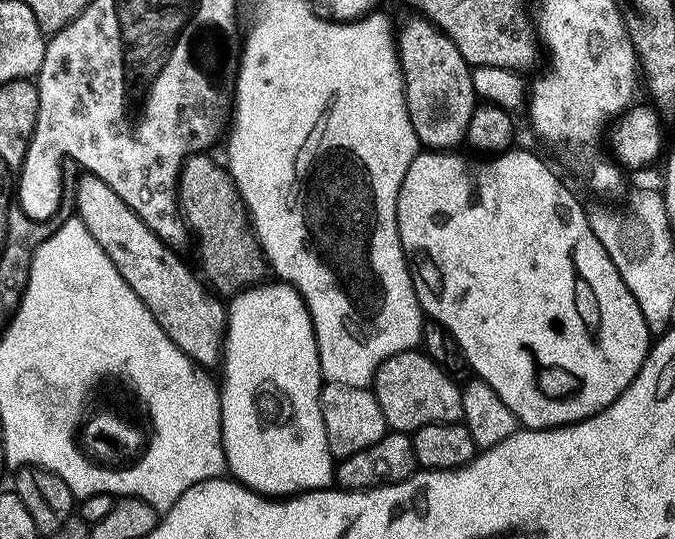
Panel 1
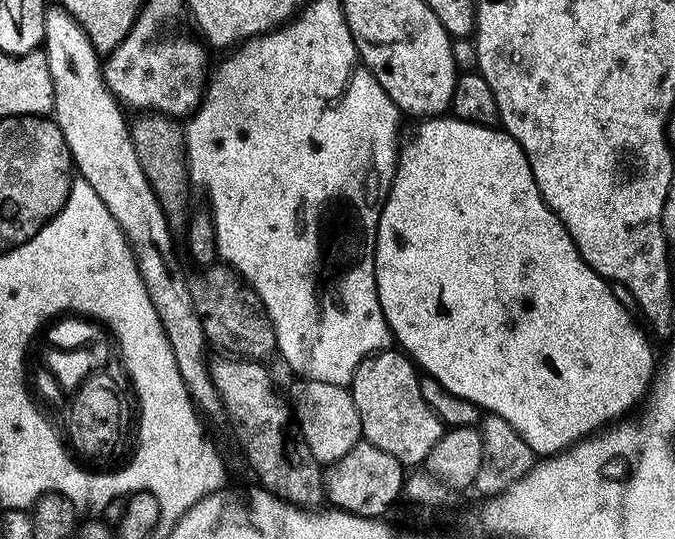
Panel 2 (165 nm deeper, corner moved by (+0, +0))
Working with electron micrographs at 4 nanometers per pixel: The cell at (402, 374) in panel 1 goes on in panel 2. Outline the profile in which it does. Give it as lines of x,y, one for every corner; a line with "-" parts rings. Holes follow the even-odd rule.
381,350
367,356
354,374
350,391
362,418
363,439
378,446
378,450
394,454
402,465
420,466
430,450
434,450
438,438
442,438
446,425
434,414
426,398
422,398
422,376
412,359
403,351
392,351

